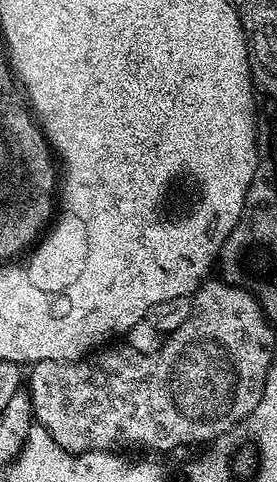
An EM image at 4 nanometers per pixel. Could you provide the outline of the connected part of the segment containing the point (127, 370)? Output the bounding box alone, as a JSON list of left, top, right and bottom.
[28,343,162,454]

